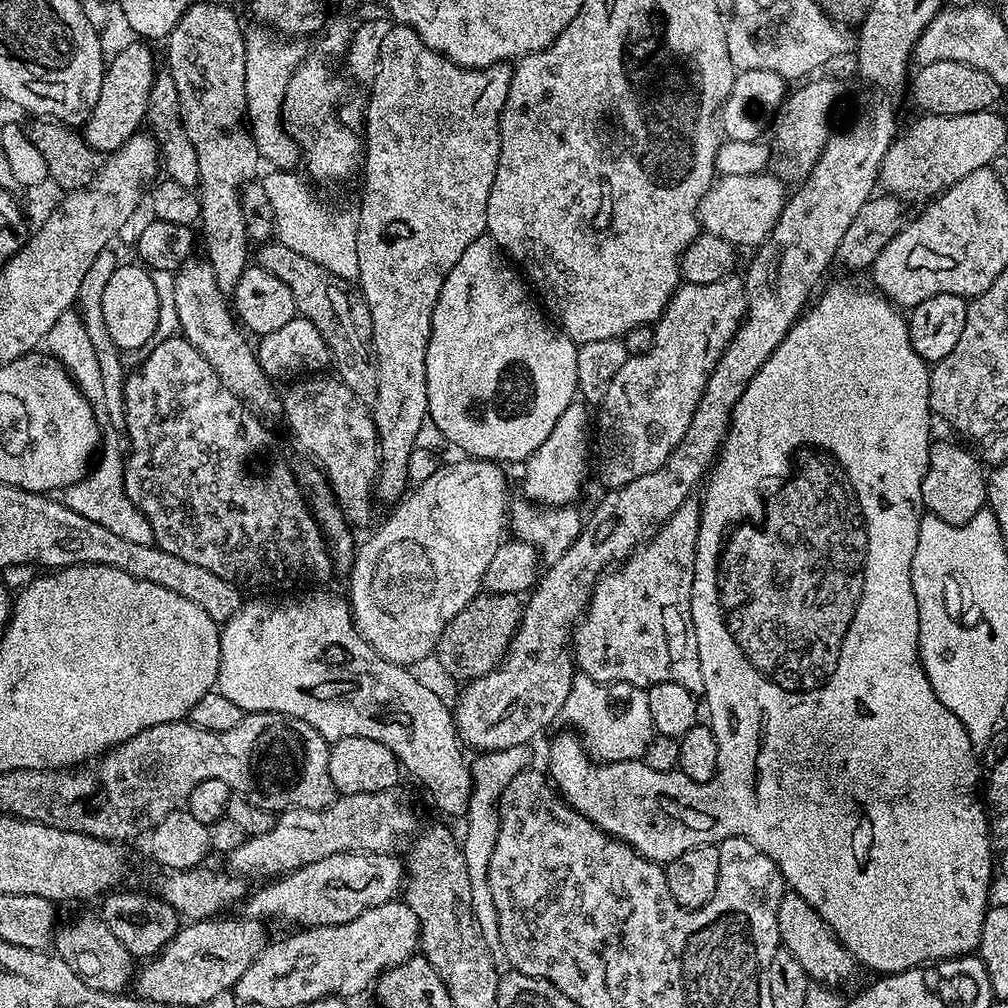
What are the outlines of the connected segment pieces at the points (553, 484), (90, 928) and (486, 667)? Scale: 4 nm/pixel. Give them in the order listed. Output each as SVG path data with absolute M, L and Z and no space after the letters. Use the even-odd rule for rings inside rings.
M583 402L566 406L562 418L550 430L550 438L534 450L524 468L524 492L527 499L545 506L568 506L580 492L584 475L590 472L590 408Z
M99 915L80 916L69 924L61 923L54 933L54 952L74 969L90 990L120 994L127 989L124 988L127 984L129 987L133 983L134 957L118 938L114 938L114 934L110 934L110 926L106 926Z
M481 594L475 596L468 605L442 630L440 641L436 644L434 660L448 676L459 682L477 680L500 667L500 662L508 653L510 642L520 625L522 600L510 594Z

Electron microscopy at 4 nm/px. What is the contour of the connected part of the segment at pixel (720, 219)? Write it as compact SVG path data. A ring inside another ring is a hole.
M767 173L758 175L728 175L719 177L700 203L700 226L734 246L749 250L764 243L774 230L786 203L785 185Z

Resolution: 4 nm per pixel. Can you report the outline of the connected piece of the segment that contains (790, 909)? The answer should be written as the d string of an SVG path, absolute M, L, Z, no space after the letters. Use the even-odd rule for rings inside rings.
M785 891L782 902L778 902L778 934L782 947L790 950L794 958L798 958L809 981L825 986L840 986L843 980L851 978L852 971L857 971L856 961L840 945L840 939L826 926L826 922L816 913L814 906L810 906L806 898L794 891Z

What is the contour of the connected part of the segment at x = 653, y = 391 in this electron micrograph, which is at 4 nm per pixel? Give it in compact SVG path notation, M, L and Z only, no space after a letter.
M736 274L709 284L684 282L677 288L660 319L655 321L654 342L650 350L641 356L629 356L600 399L600 413L594 416L594 472L600 475L605 489L626 486L626 482L634 482L634 478L642 478L642 474L658 470L658 466L670 458L674 446L682 442L682 434L686 434L690 426L698 398L702 398L702 390L706 390L706 382L718 358L740 329L747 309L744 282Z

